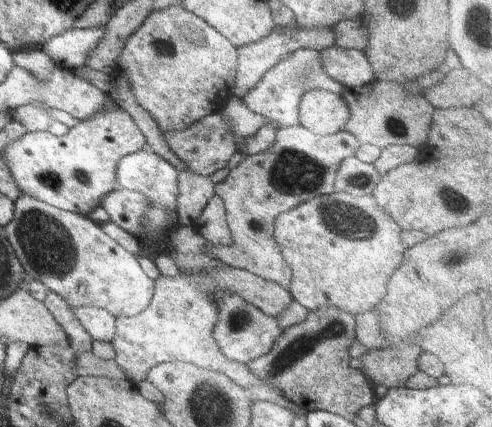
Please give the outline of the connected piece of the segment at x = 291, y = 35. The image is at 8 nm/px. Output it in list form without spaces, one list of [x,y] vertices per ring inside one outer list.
[[[296,24],[291,27],[275,28],[263,39],[257,42],[237,47],[236,88],[240,94],[251,90],[283,57],[299,49],[323,50],[335,44],[335,34],[329,28],[303,28]]]

